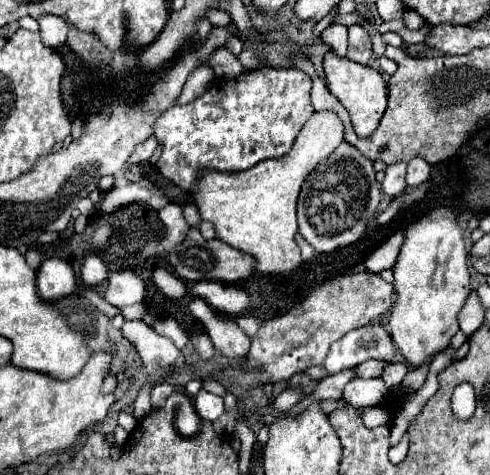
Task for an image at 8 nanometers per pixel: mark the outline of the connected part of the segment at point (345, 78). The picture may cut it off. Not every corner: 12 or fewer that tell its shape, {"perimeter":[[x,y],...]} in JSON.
{"perimeter":[[334,51],[324,57],[328,91],[358,137],[386,111],[382,75]]}

